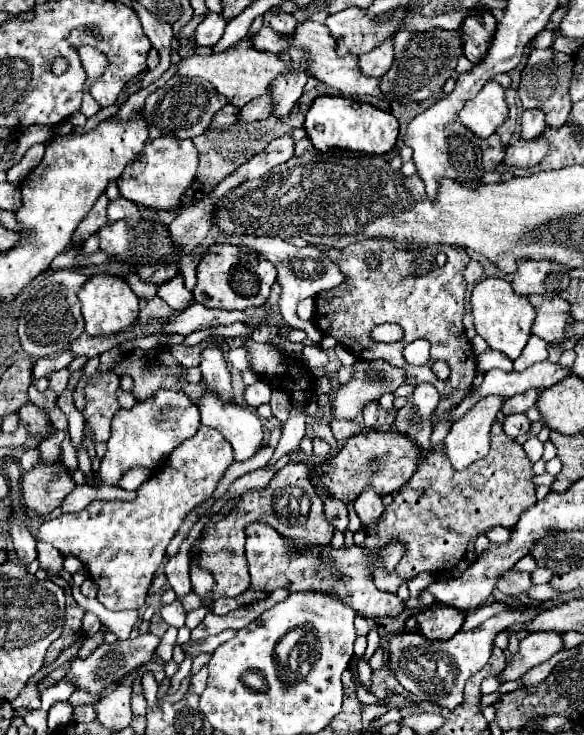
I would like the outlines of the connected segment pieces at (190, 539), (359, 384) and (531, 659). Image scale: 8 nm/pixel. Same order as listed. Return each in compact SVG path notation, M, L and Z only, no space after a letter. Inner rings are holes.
M203 515L198 519L189 532L189 536L182 542L176 556L169 558L164 566L164 574L166 574L168 583L177 597L184 596L192 591L189 576L190 547L198 539L209 520L209 515Z
M358 360L354 378L338 390L332 402L332 418L352 420L362 412L364 404L380 400L386 392L394 392L404 380L406 374L402 368L394 368L386 362Z
M532 632L524 640L520 640L520 650L512 654L512 658L506 662L504 670L496 674L500 684L518 680L526 670L550 660L556 652L564 648L560 634L554 632Z

